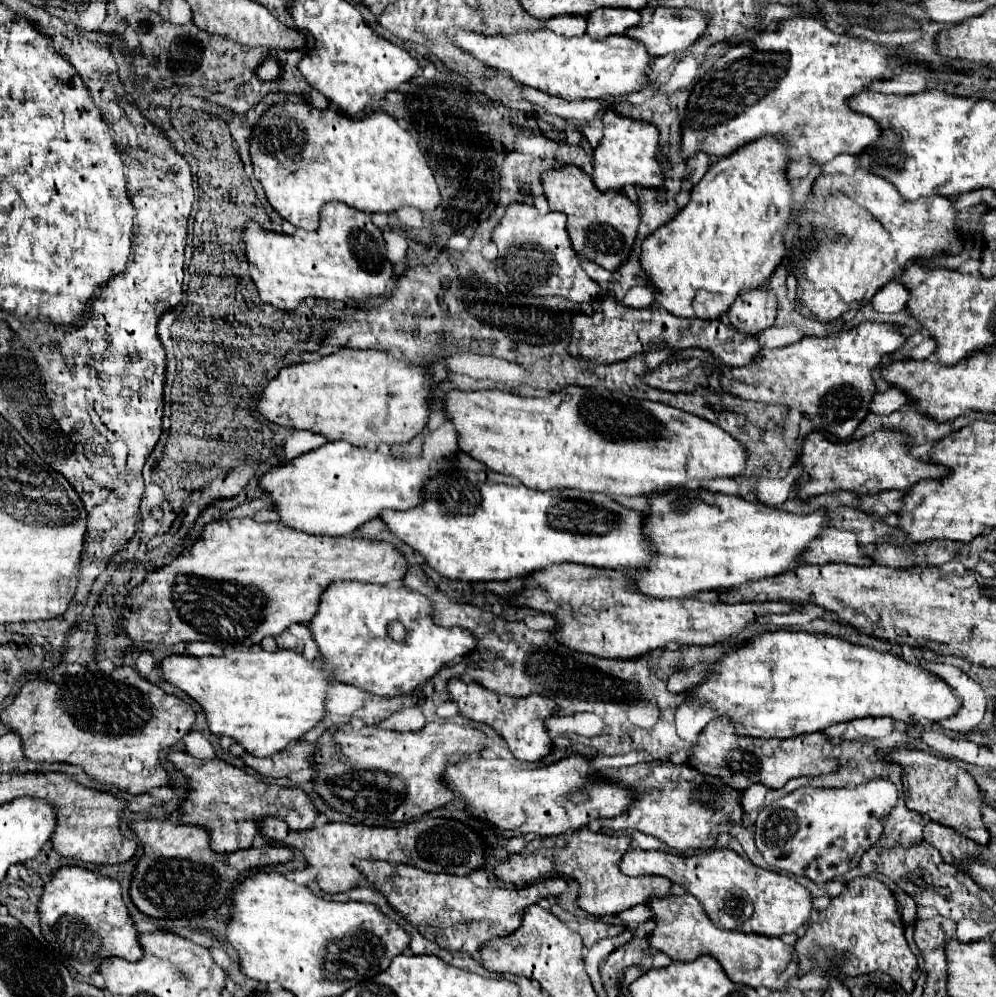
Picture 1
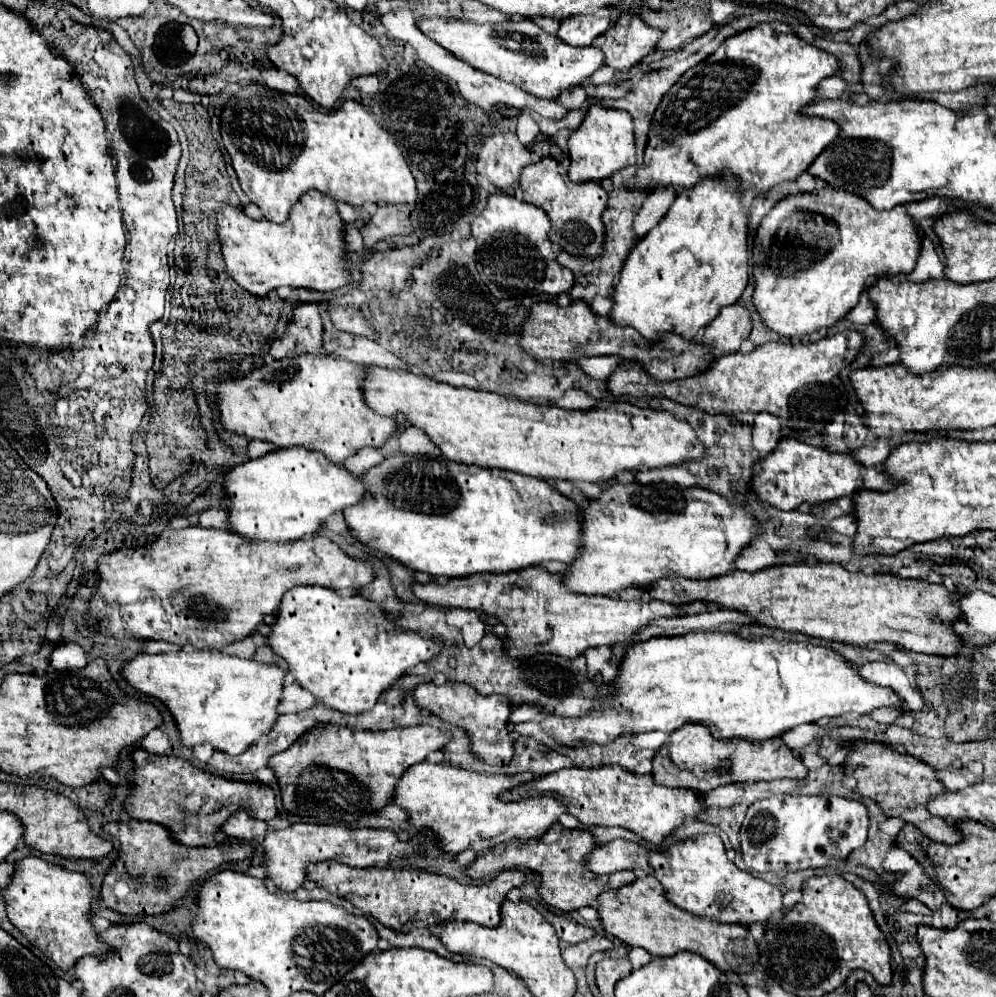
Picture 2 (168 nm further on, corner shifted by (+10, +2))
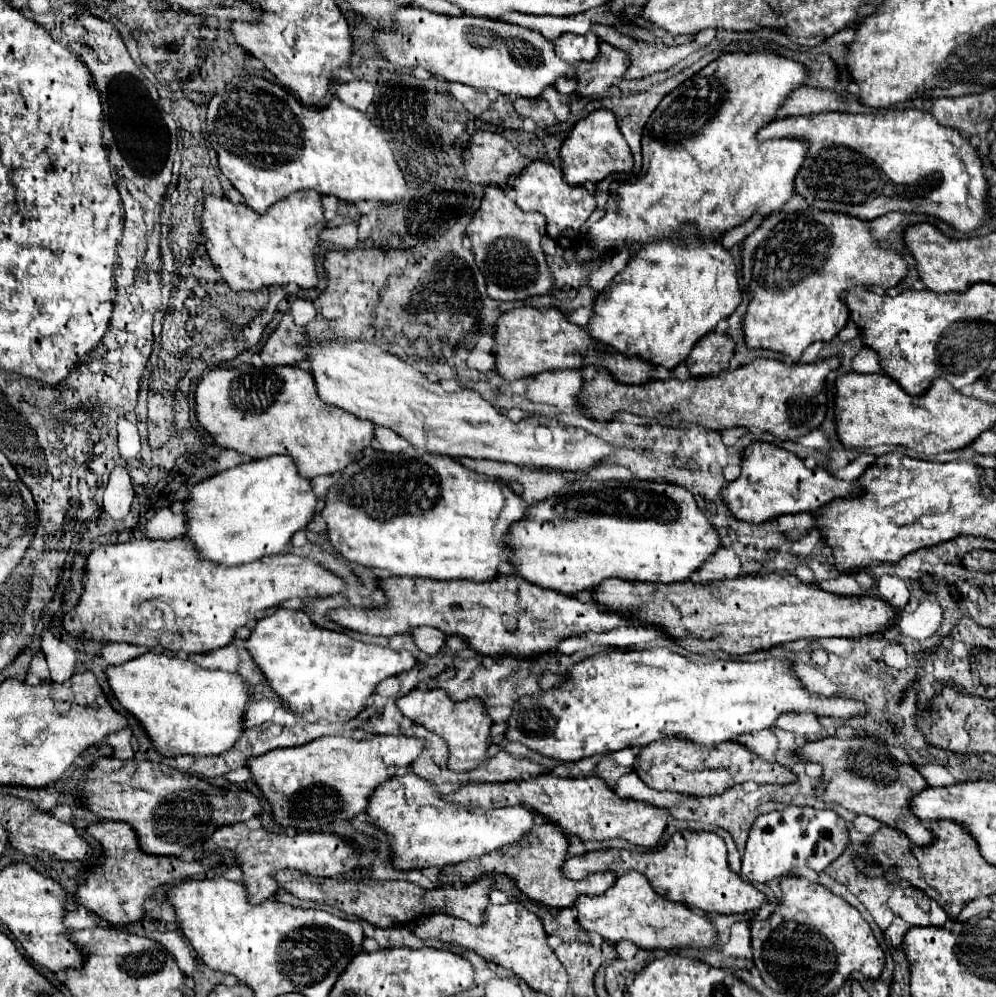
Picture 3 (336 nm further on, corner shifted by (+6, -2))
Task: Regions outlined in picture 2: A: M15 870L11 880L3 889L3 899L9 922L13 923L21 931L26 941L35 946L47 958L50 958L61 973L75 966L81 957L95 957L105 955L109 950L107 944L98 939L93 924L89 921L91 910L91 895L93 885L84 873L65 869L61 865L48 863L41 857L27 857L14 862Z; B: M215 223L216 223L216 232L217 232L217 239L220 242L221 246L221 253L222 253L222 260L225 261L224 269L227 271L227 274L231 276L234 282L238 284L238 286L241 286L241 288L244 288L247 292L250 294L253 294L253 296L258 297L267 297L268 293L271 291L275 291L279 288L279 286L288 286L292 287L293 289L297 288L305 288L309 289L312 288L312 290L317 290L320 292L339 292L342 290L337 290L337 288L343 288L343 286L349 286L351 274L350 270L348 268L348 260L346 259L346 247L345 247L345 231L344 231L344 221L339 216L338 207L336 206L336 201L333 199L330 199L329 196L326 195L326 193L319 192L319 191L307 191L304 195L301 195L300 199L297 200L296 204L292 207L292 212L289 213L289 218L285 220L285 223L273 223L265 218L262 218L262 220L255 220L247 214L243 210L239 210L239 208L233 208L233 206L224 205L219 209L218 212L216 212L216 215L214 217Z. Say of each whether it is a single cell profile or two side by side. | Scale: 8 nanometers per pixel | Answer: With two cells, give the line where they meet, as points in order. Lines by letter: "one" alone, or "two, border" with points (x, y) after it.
A: one
B: one

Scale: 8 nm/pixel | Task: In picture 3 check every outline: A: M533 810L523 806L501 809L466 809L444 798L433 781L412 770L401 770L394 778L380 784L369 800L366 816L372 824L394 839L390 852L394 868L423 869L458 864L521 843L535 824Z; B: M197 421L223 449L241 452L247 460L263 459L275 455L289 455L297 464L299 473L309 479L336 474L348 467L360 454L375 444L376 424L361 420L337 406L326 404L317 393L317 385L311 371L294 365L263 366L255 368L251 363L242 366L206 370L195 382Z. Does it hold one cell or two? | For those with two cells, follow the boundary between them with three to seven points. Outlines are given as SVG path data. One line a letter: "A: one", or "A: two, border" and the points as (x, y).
A: one
B: one

